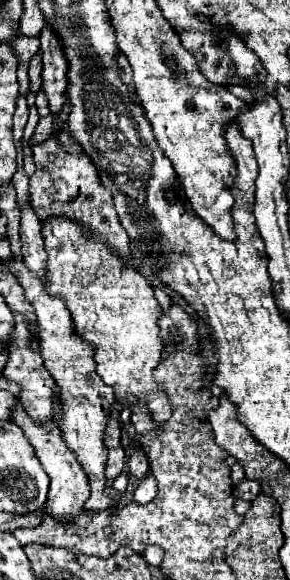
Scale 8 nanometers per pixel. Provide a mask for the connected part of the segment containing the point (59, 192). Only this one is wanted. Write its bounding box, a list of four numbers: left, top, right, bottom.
[29,130,133,266]

